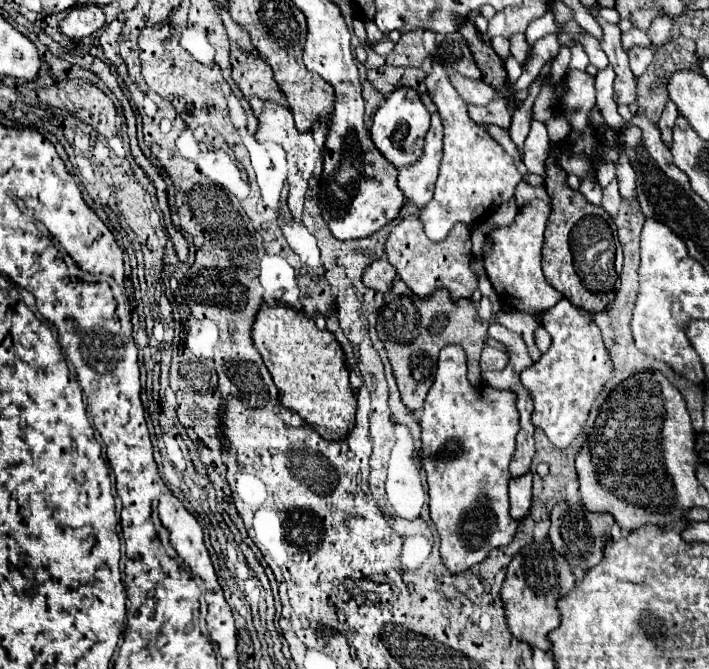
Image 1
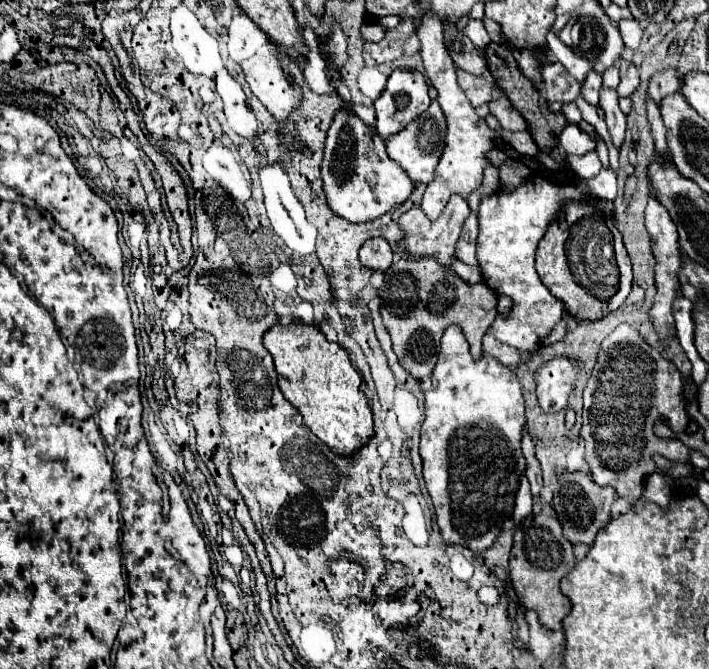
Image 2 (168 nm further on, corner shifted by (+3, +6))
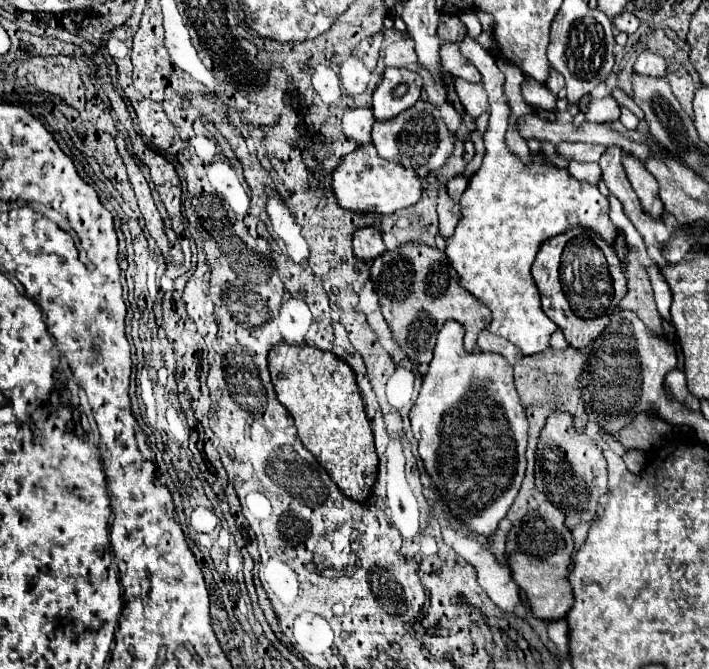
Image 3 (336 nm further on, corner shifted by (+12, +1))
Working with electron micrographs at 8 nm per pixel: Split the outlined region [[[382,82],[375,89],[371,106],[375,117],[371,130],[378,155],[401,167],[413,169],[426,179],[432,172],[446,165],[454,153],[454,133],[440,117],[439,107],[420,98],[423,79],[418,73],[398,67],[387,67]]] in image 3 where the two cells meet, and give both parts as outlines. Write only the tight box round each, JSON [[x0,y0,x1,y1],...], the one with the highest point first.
[[371,67,423,120],[371,98,454,179]]

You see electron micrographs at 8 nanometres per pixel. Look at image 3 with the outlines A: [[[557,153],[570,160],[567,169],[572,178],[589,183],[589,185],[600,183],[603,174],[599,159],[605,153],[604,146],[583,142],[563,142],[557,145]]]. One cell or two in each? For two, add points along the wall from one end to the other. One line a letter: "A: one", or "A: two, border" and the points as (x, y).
A: two, border (570, 160), (578, 159), (598, 162)

